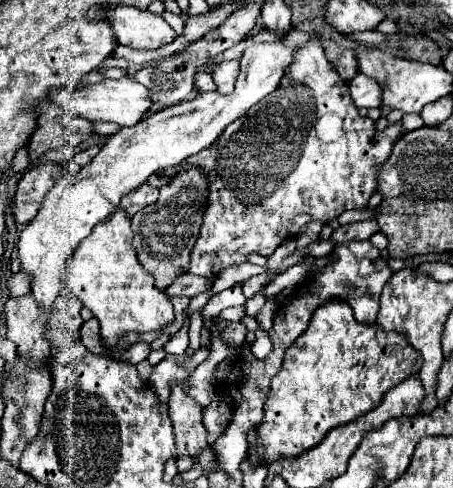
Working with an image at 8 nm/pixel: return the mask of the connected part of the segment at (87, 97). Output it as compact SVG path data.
M123 76L119 80L103 80L99 84L75 88L75 90L57 88L57 90L51 90L49 102L55 102L63 110L67 110L71 114L77 114L81 118L115 122L119 126L135 126L143 116L147 116L151 112L151 106L153 106L147 88L143 84L139 84L139 82L135 82L129 76Z

